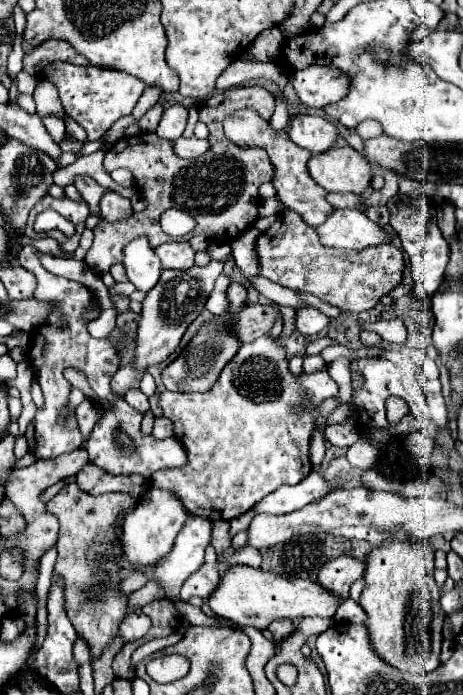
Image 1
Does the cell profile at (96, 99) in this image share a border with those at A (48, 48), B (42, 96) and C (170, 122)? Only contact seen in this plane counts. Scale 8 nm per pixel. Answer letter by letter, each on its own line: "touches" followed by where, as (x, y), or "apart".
A: touches (63, 60)
B: touches (56, 92)
C: apart

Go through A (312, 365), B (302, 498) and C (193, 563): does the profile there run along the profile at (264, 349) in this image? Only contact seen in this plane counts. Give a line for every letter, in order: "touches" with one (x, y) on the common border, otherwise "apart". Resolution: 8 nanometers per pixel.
A: touches (314, 372)
B: touches (281, 485)
C: touches (201, 516)

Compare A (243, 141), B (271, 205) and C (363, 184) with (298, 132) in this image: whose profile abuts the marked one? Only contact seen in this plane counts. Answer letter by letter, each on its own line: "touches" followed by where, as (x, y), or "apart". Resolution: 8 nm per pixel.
A: touches (297, 144)
B: apart
C: touches (323, 152)

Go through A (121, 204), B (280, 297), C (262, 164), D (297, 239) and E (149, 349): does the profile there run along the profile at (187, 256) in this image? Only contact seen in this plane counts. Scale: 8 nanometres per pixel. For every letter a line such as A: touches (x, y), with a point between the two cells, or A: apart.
A: apart
B: apart
C: touches (163, 243)
D: apart
E: touches (178, 269)

